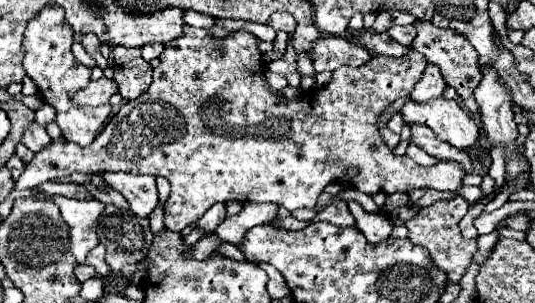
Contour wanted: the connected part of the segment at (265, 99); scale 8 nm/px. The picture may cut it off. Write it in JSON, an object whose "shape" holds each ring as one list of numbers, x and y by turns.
{"shape":[[184,25,182,35,164,45,160,67,154,69,154,81,146,95,128,101,86,149,66,141,64,137,52,139,48,147,34,153,34,159,26,163,24,173,16,181,16,189,32,189,44,181,60,179,74,171,124,171,152,177,162,175,170,183,170,197,164,203,164,225,170,231,182,231,186,225,198,221,216,201,268,201,282,205,288,211,300,207,312,209,324,187,332,181,344,179,344,173,350,167,358,169,352,185,366,195,376,195,382,191,408,193,422,187,456,191,462,185,460,181,464,171,458,167,458,163,420,167,407,155,394,155,386,147,376,127,378,115,396,99,408,97,416,81,422,77,426,61,422,55,418,55,418,51,412,51,406,59,376,55,372,63,366,63,366,67,338,67,338,71,334,71,334,79,326,87,320,87,320,91,312,89,290,101,280,91,270,93,266,87,266,79,260,71,266,63,262,61,262,53,256,49,256,45,258,39,246,31,236,31,224,39,212,39,208,29]]}

